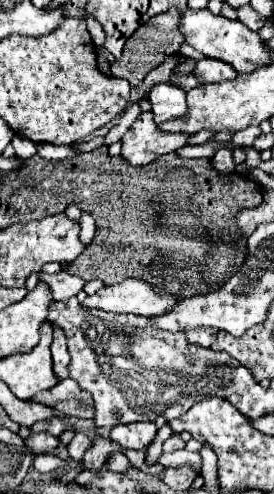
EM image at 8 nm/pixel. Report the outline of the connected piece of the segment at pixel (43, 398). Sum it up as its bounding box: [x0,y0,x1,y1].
[32,380,94,418]

